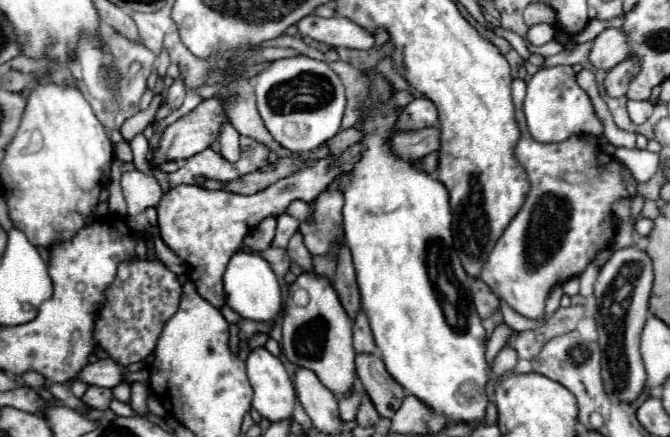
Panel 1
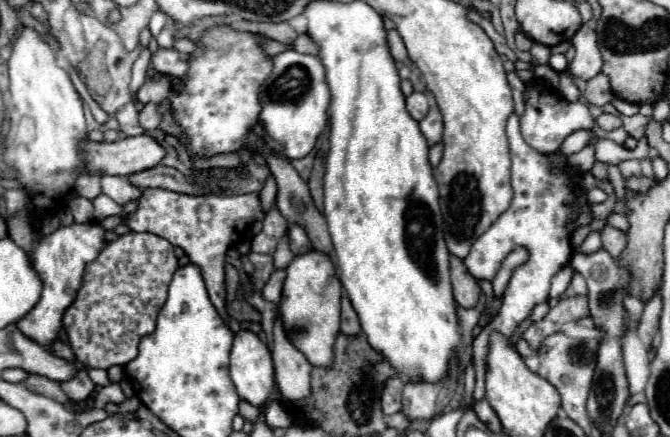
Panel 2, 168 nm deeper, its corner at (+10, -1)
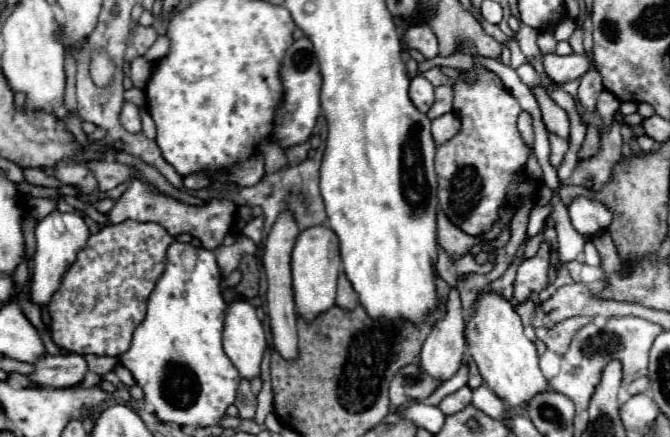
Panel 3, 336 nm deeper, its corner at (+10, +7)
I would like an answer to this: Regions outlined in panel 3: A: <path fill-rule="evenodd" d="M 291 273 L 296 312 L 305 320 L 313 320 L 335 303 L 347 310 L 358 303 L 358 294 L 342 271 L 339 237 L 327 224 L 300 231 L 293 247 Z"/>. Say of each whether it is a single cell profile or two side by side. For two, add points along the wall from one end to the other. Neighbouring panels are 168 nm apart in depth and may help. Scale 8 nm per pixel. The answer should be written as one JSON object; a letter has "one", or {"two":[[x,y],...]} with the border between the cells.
{"A":{"two":[[341,270],[336,280],[335,302]]}}

